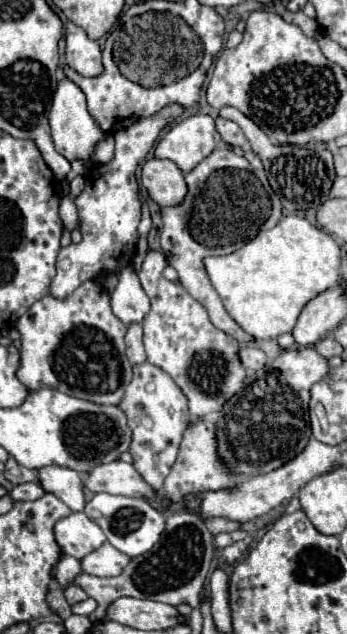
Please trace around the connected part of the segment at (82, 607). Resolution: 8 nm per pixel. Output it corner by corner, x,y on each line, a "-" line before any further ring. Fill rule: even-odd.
89,597
89,599
85,599
85,601
77,603
77,605
73,605
73,607
71,607
71,613
77,613
77,615
91,615
91,613
95,611
95,607
97,607
97,603

